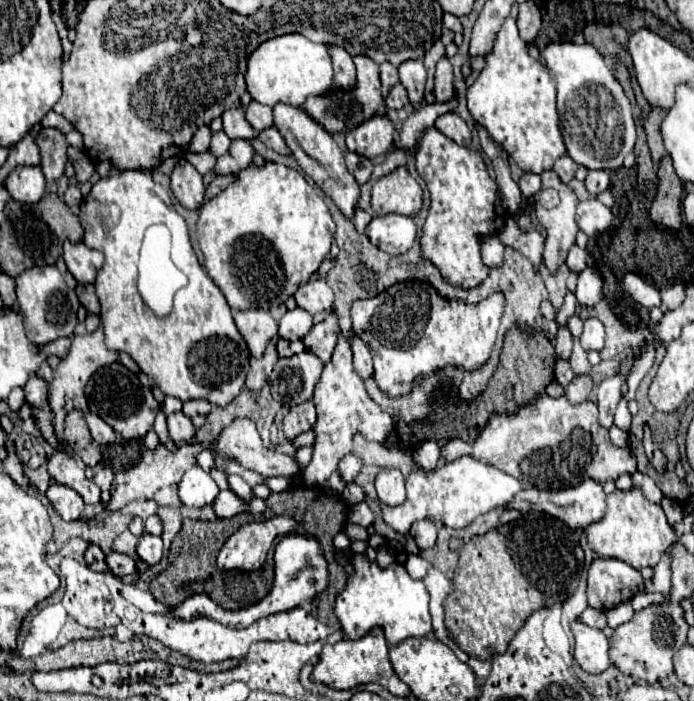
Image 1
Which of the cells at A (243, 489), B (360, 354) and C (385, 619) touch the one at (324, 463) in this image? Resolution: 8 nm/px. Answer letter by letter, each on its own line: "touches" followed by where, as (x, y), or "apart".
A: apart
B: touches (352, 362)
C: apart

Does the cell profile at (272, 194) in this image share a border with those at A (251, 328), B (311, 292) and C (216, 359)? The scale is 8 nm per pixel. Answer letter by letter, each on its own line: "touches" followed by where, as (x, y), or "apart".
A: touches (252, 309)
B: touches (303, 283)
C: touches (215, 284)

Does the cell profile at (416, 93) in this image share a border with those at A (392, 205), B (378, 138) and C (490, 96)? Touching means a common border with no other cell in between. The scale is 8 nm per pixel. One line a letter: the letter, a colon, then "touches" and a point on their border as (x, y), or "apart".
A: apart
B: apart
C: apart

